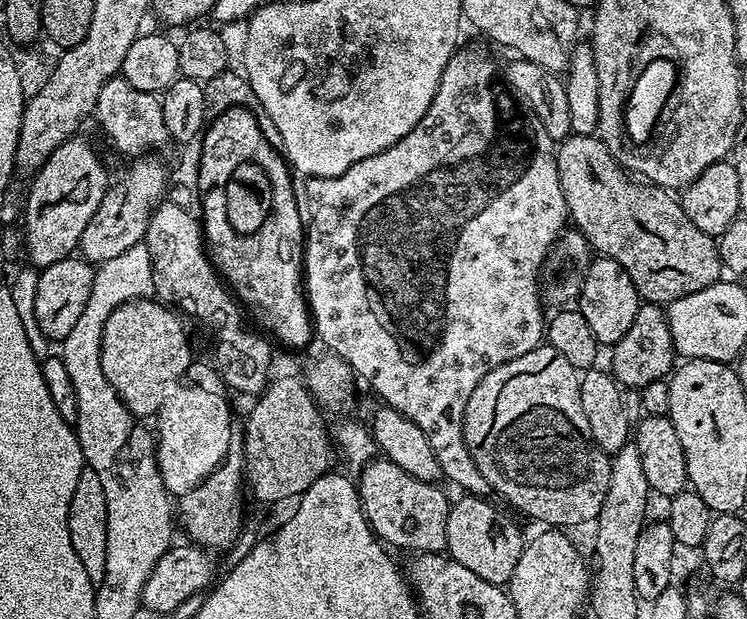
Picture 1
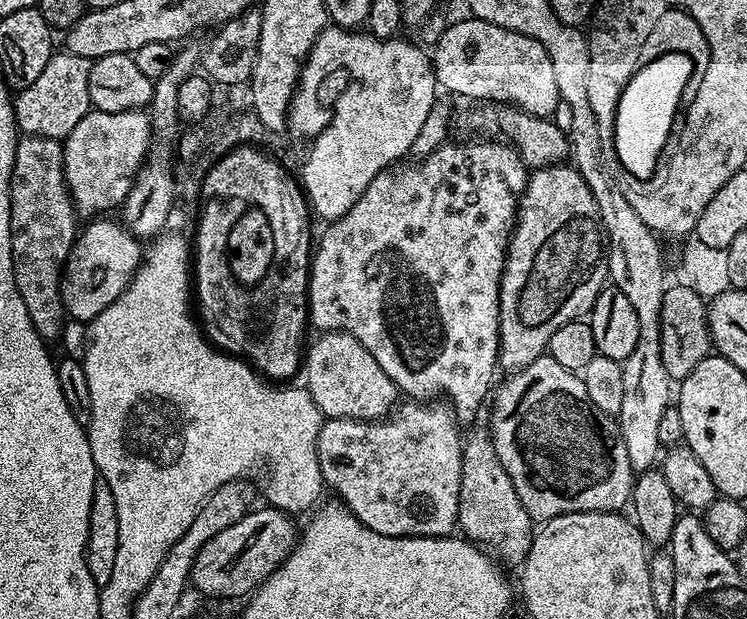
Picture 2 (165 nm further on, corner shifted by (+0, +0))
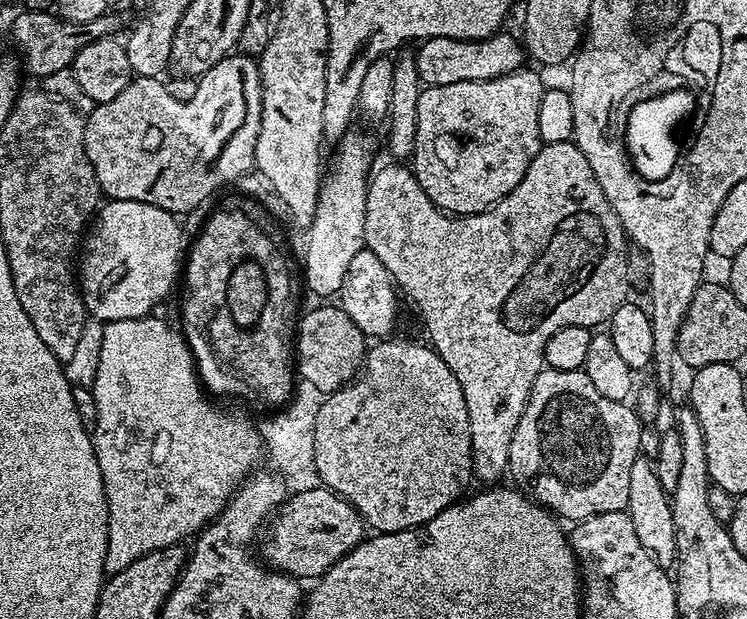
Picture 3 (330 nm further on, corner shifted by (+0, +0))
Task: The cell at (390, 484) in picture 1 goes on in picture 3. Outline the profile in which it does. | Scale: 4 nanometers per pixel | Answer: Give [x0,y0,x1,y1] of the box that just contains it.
[314,339,474,534]

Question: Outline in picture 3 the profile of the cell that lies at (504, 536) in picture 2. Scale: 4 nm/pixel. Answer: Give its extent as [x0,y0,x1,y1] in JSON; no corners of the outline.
[364,140,630,486]

